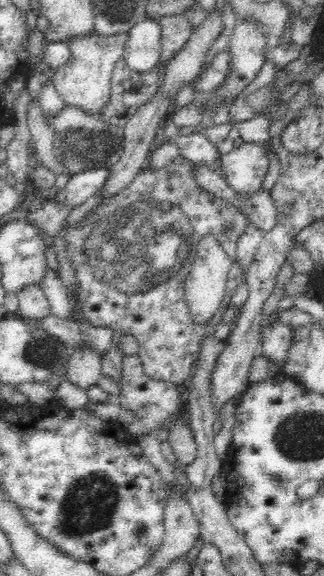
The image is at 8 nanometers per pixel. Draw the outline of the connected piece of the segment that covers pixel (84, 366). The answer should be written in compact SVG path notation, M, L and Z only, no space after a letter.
M88 343L72 349L66 368L68 379L85 389L97 385L97 379L102 373L100 354L95 352Z

